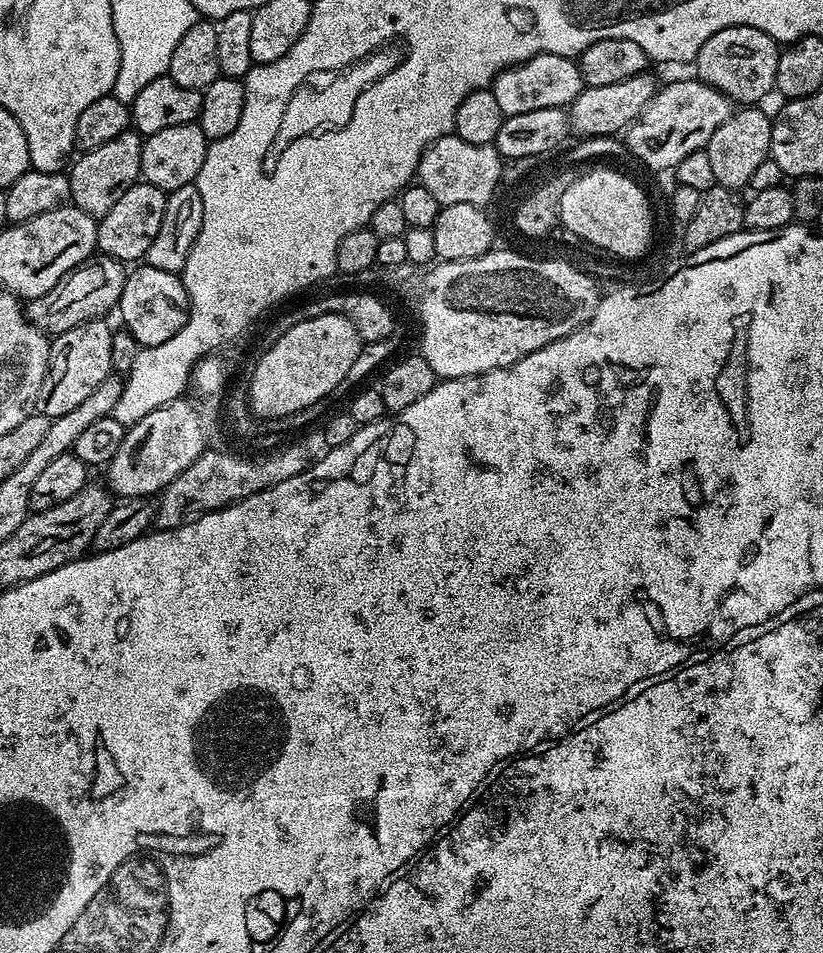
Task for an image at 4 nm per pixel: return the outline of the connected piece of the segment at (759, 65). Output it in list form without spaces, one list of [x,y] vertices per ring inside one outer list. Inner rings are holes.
[[[730,26],[706,38],[694,61],[694,76],[704,84],[717,88],[737,105],[756,106],[763,96],[773,95],[780,53],[778,41],[770,38],[770,34],[762,34],[762,30],[754,30],[750,26]]]

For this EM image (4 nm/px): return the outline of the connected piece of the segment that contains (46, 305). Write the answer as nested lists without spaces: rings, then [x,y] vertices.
[[[111,258],[93,259],[85,262],[72,272],[68,272],[54,286],[53,290],[27,303],[25,315],[40,331],[49,335],[60,335],[86,320],[107,317],[108,311],[115,309],[122,298],[126,268],[119,260]]]

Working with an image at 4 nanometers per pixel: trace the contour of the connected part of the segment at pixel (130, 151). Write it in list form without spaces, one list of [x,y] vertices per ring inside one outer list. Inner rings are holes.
[[[129,130],[118,134],[118,138],[110,138],[110,142],[102,146],[81,151],[80,157],[77,155],[71,161],[66,172],[71,203],[91,216],[105,216],[114,207],[114,202],[118,202],[118,198],[122,198],[122,194],[126,194],[126,190],[130,190],[130,186],[134,186],[141,179],[143,145],[140,133]]]

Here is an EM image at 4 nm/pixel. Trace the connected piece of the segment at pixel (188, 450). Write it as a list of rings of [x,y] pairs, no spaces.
[[[188,398],[172,400],[158,406],[158,410],[150,410],[146,418],[125,431],[122,446],[118,446],[118,454],[114,454],[112,461],[106,465],[107,487],[120,498],[155,497],[205,450],[204,424],[200,421],[195,406]]]

